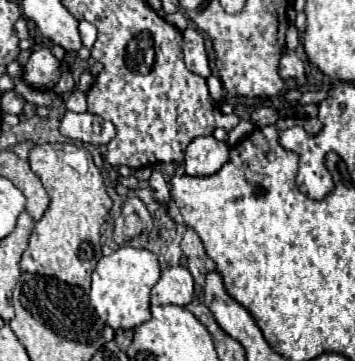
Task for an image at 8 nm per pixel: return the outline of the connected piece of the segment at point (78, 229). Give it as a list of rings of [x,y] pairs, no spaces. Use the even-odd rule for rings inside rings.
[[[45,143],[29,151],[29,165],[49,193],[49,207],[35,223],[29,247],[21,257],[21,269],[27,273],[49,275],[69,285],[89,289],[91,273],[101,259],[101,225],[113,205],[103,177],[87,149],[73,143]]]

